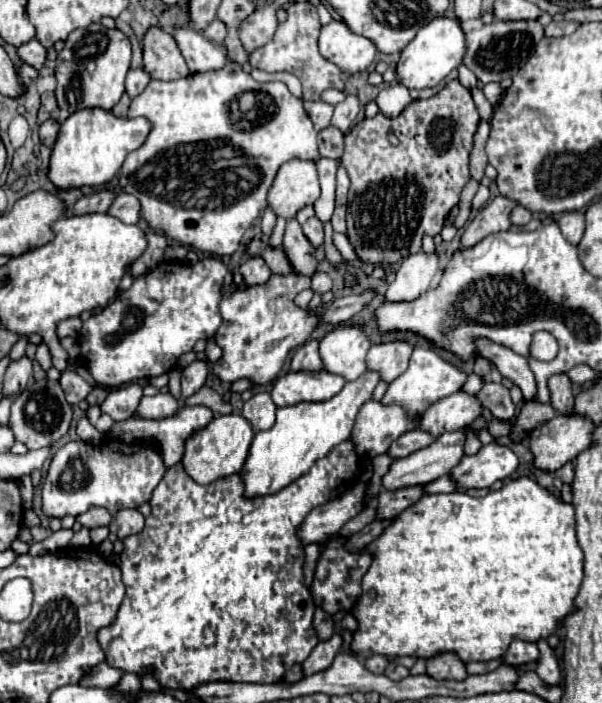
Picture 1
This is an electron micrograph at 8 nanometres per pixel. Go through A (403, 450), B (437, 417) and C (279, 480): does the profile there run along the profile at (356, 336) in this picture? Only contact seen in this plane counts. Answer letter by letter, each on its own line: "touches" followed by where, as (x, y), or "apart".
A: apart
B: apart
C: touches (357, 377)

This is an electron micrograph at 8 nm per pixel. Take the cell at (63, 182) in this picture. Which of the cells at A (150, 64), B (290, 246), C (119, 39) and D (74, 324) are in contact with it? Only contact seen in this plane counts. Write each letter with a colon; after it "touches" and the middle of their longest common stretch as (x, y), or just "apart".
A: apart
B: apart
C: touches (90, 108)
D: apart

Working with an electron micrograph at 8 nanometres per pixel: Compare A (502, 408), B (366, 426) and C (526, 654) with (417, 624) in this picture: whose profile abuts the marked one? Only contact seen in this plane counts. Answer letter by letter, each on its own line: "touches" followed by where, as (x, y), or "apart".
A: apart
B: apart
C: touches (518, 639)

